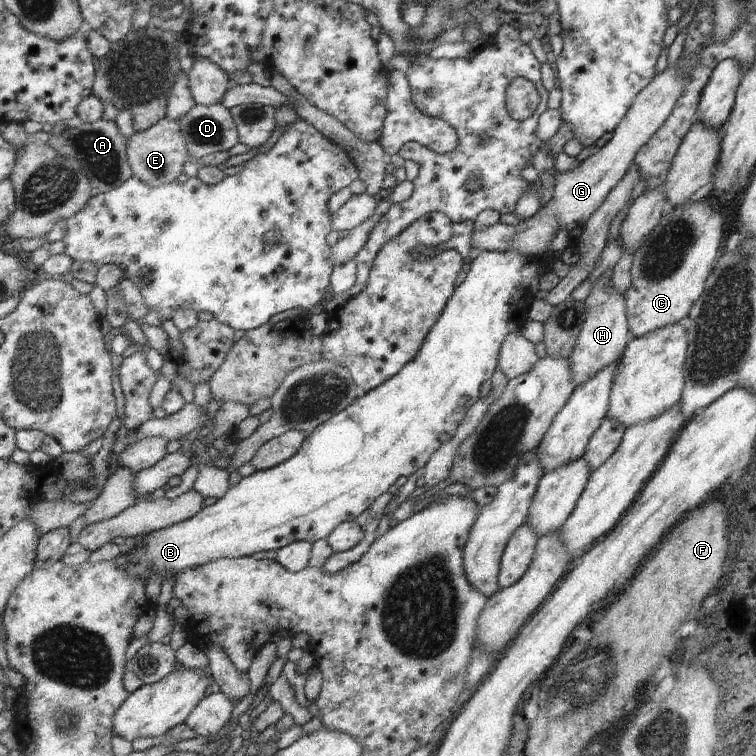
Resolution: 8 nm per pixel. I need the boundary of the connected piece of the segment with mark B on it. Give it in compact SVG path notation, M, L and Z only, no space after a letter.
M509 250L509 252L499 251L483 251L481 256L470 262L469 270L466 274L466 279L455 289L454 295L451 297L449 303L447 303L446 310L439 317L438 323L431 329L430 335L427 337L425 343L423 343L422 350L415 357L414 361L411 361L406 365L405 368L397 375L393 376L383 383L381 386L375 388L374 391L366 392L364 395L359 397L353 404L350 404L343 412L339 412L324 422L319 428L316 428L312 433L308 435L303 443L303 446L299 449L299 452L293 458L269 468L264 471L255 471L248 477L243 477L237 484L229 488L229 492L223 498L219 499L211 506L204 507L197 516L189 518L179 524L169 526L167 528L161 528L156 532L151 532L143 536L141 541L142 547L135 546L130 553L126 554L129 556L129 564L127 564L127 570L131 576L141 576L147 583L150 579L151 574L157 574L161 577L161 583L169 580L169 574L175 576L175 580L179 580L179 574L185 572L185 570L191 570L191 568L199 568L199 566L205 566L209 562L213 562L221 559L234 559L241 558L244 556L252 556L257 552L273 550L281 550L288 544L293 544L297 541L311 541L317 542L321 539L326 539L331 536L331 532L338 526L341 526L344 522L357 520L365 510L369 510L375 500L389 492L389 488L401 478L401 476L411 476L416 472L421 472L424 466L431 460L431 457L443 444L447 444L455 434L457 429L461 426L461 422L465 420L467 412L471 410L474 404L479 402L481 398L481 386L485 380L492 380L495 371L499 366L499 357L501 356L501 347L503 342L509 334L519 334L522 332L523 325L529 320L529 308L531 308L531 302L533 302L533 294L531 293L531 282L535 280L537 272L543 273L543 266L540 266L540 262L543 261L541 257L530 257L521 256L519 252L515 250Z

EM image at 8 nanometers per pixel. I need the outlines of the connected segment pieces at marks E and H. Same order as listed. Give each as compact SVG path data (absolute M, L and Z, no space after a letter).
M165 117L146 131L134 133L128 140L130 165L135 177L149 184L151 188L159 188L182 179L185 162L194 162L188 151L185 138L178 122Z
M602 280L595 284L583 304L585 304L586 310L585 320L583 320L571 354L567 358L567 362L570 364L571 384L574 386L587 382L601 368L605 368L613 362L617 363L630 338L627 332L624 294L617 294L609 286L609 282Z

